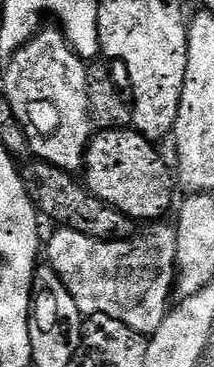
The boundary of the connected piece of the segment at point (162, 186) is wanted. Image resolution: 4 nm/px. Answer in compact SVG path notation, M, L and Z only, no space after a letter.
M130 127L128 129L106 129L98 132L90 140L89 150L85 152L85 164L83 166L83 184L94 197L97 197L104 203L115 207L120 213L125 213L132 217L134 222L149 221L145 223L157 223L162 220L161 217L173 205L173 185L175 189L175 177L165 166L163 158L157 154L158 146L152 141L148 141L142 133Z

